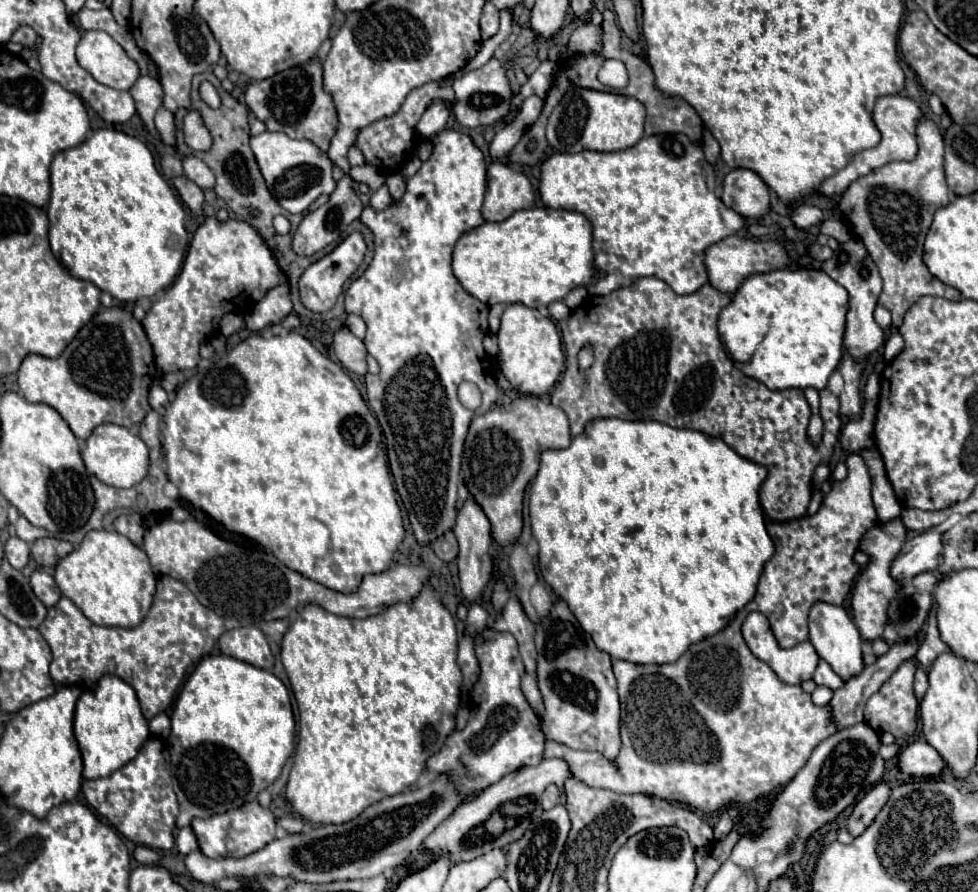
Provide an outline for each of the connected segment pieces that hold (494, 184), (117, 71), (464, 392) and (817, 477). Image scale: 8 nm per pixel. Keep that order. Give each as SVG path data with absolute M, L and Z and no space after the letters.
M493 161L487 169L487 189L483 201L485 221L505 221L519 209L533 207L535 193L529 179L501 161Z
M85 31L77 45L77 61L99 83L113 89L131 89L141 77L139 65L103 31Z
M461 383L459 385L459 401L467 409L477 409L481 405L481 393L475 383Z
M822 463L820 464L813 475L813 486L814 489L818 489L823 482L825 482L826 480L828 480L828 478L831 475L831 470L828 464L826 463Z

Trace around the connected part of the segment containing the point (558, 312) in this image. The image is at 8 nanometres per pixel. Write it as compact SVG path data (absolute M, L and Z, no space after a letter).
M563 301L549 305L549 315L551 315L551 319L555 319L555 321L561 321L561 319L569 317L569 313L571 313L571 309L569 309Z

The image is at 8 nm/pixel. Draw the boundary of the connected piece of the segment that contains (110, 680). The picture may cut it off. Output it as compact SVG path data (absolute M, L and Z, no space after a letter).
M105 675L93 691L85 691L79 697L73 727L83 755L83 779L111 775L115 769L135 759L139 747L149 737L147 719L141 713L133 687L115 675Z

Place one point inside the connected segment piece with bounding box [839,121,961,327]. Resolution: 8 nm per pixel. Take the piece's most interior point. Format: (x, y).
(885, 208)

